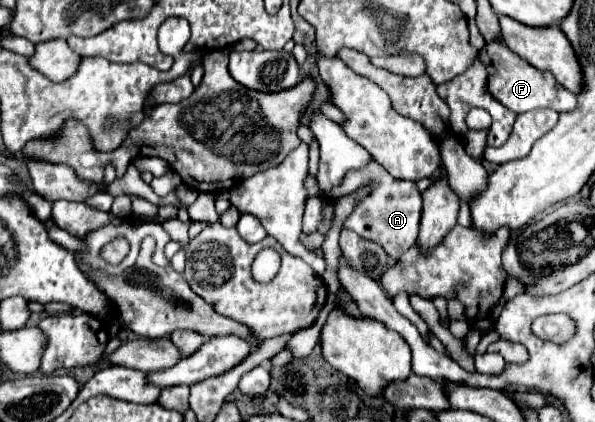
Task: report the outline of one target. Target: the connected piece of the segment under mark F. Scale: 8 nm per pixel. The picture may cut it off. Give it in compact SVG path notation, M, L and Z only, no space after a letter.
M485 42L485 46L479 52L479 62L487 68L487 92L515 114L523 114L535 108L551 108L557 112L569 112L577 104L575 94L563 88L549 72L535 70L533 66L529 66L525 60L515 56L509 48L505 48L499 42Z

